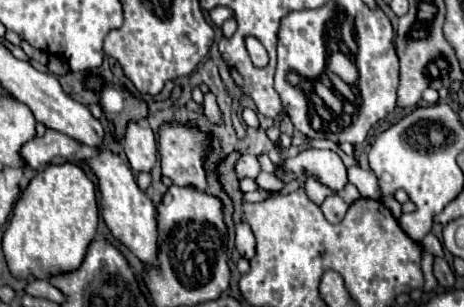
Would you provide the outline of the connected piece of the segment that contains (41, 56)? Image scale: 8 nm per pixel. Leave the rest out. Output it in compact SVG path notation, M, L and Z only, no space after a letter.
M24 40L21 42L21 48L30 59L34 59L44 65L47 64L48 54L44 51L31 47L31 45Z

